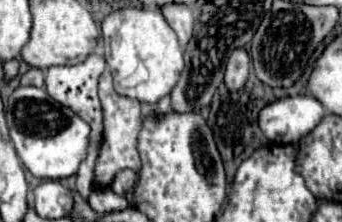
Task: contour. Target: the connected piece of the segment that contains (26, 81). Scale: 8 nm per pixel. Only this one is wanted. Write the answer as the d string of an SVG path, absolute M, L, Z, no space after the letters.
M30 67L22 77L20 77L22 85L34 85L34 87L44 87L44 71Z

